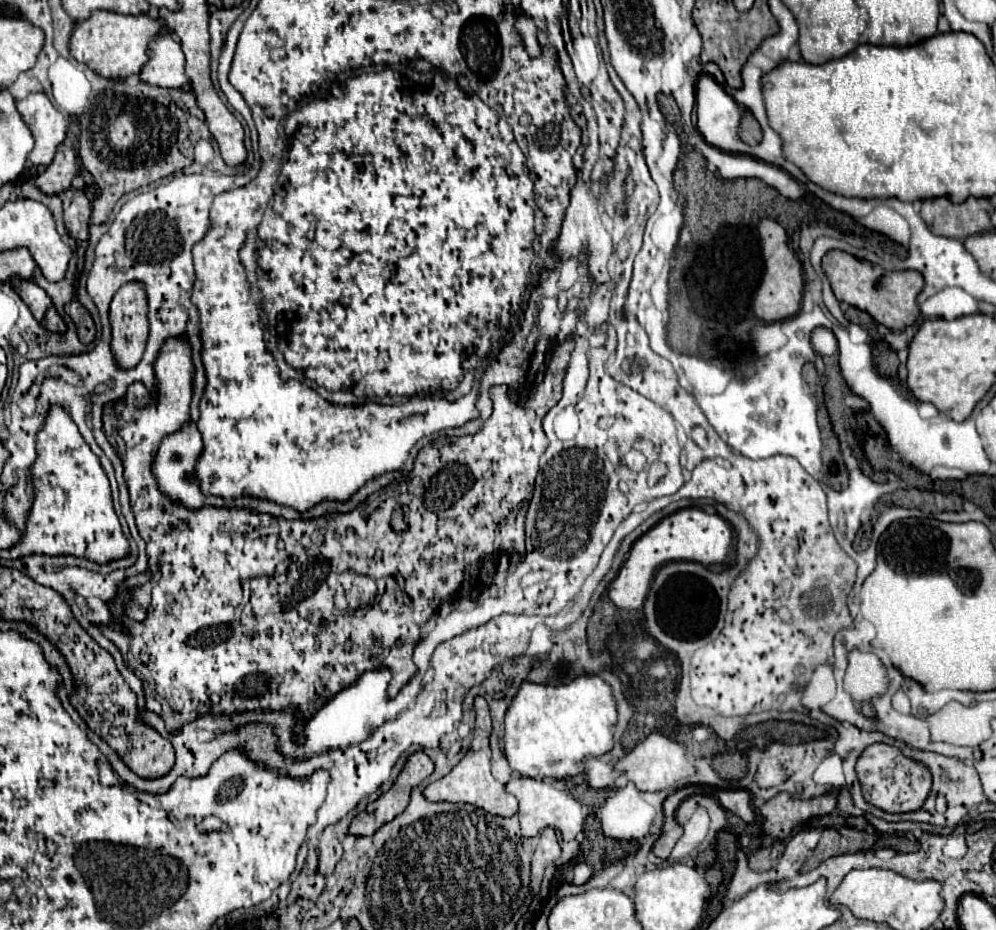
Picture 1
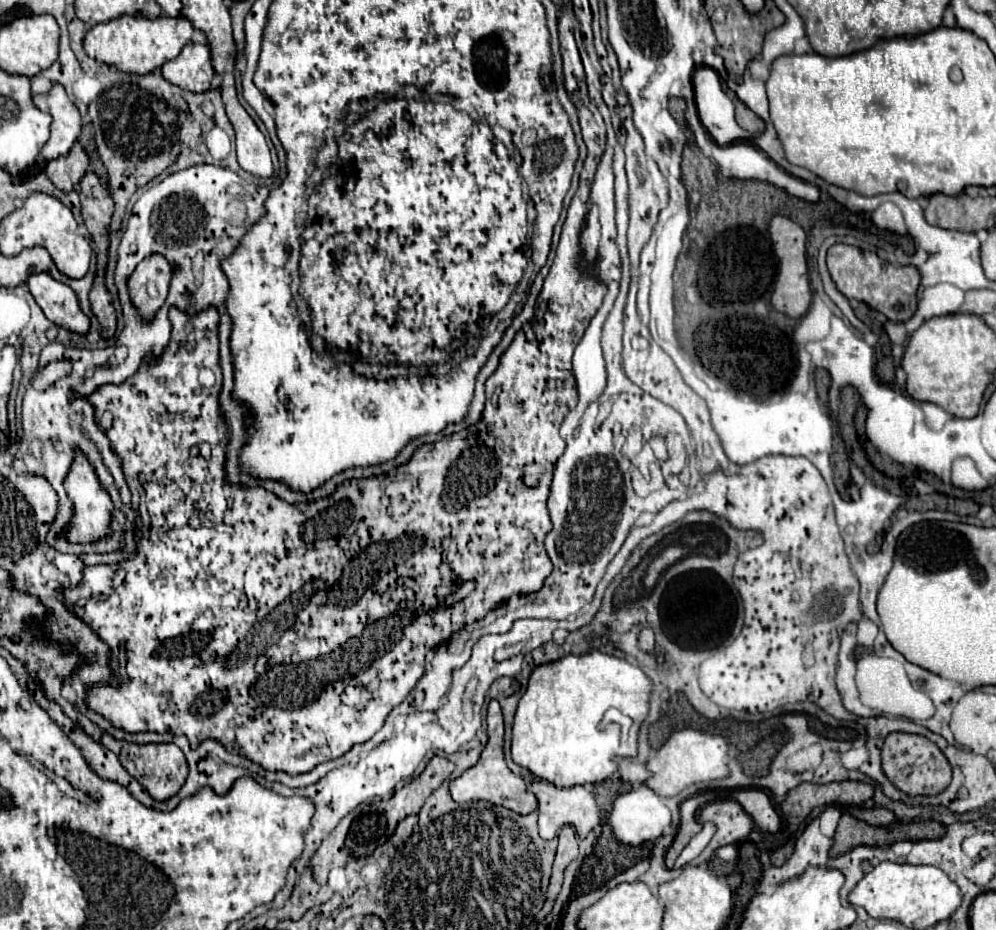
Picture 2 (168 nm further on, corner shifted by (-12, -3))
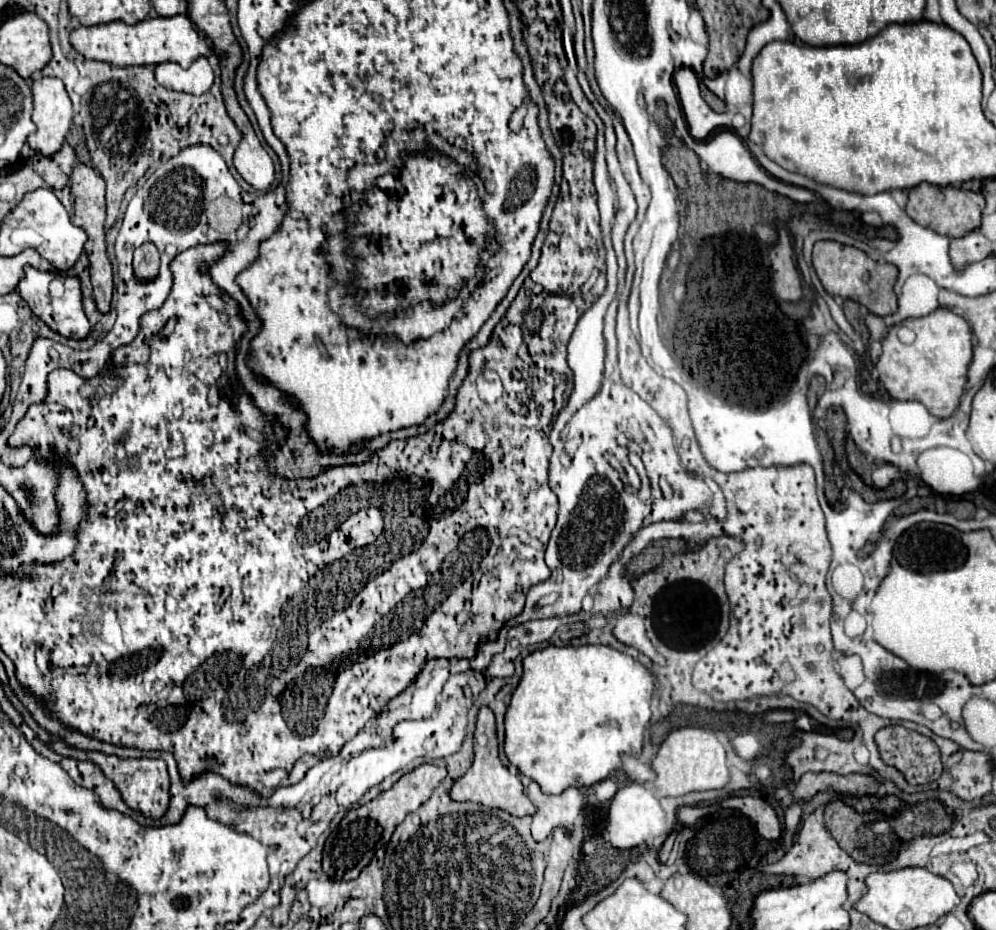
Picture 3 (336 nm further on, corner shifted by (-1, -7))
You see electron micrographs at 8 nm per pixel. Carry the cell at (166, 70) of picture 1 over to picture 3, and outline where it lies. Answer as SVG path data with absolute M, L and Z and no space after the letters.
M198 58L190 68L182 68L176 62L162 62L156 66L156 80L170 90L204 94L214 84L214 72L208 58Z

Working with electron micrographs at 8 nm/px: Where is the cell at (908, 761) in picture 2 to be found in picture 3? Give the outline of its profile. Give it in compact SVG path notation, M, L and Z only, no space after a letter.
M900 724L894 726L886 726L880 728L876 732L876 744L880 750L880 756L884 758L884 762L888 762L890 766L896 766L910 784L926 784L926 782L934 782L940 778L942 774L942 762L940 762L940 750L936 746L936 742L932 738L926 738L914 730L908 730Z

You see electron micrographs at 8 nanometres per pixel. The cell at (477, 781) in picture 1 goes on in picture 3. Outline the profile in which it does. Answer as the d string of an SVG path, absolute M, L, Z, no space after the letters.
M482 706L478 712L476 732L474 732L474 764L470 770L456 780L452 786L452 798L458 802L476 802L490 808L500 808L512 816L528 816L536 812L536 806L524 794L524 786L518 780L519 775L510 774L508 768L498 758L498 740L496 740L496 718L488 706Z

